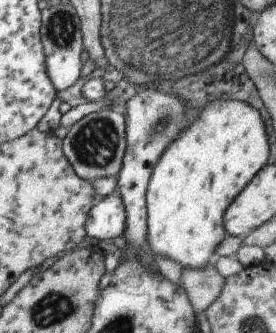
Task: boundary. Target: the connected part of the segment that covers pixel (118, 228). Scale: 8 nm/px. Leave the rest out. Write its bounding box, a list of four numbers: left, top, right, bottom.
[85,191,125,240]

